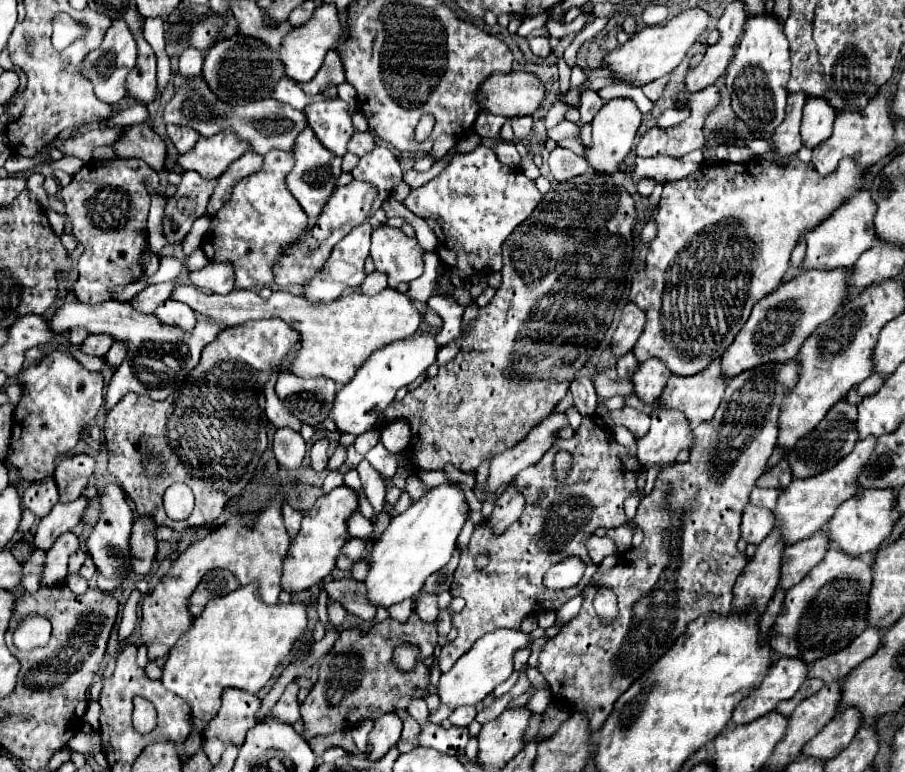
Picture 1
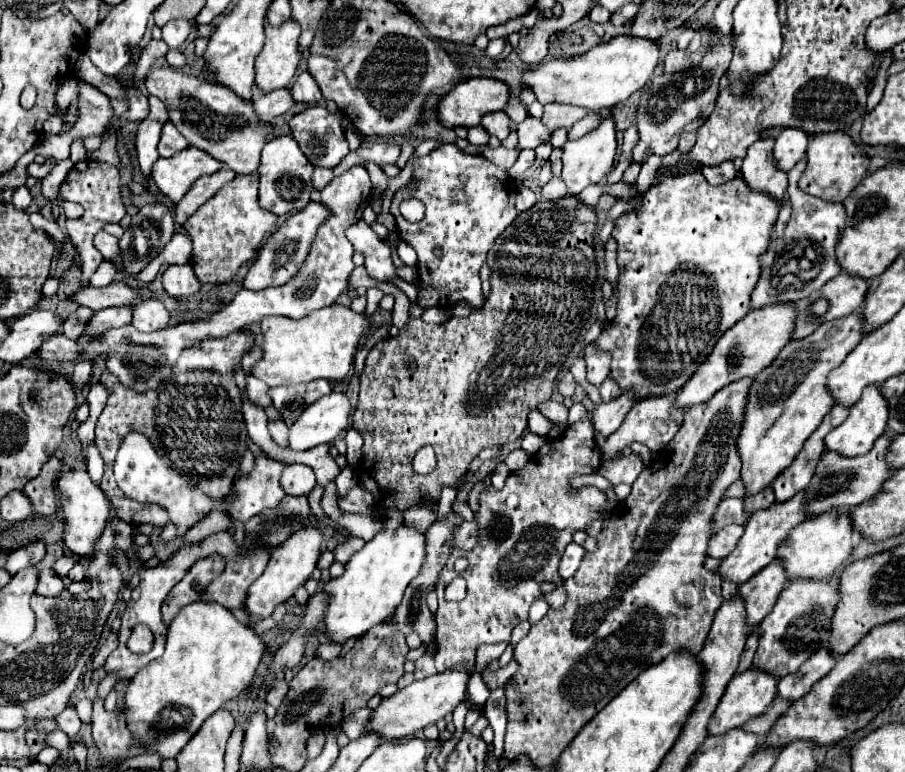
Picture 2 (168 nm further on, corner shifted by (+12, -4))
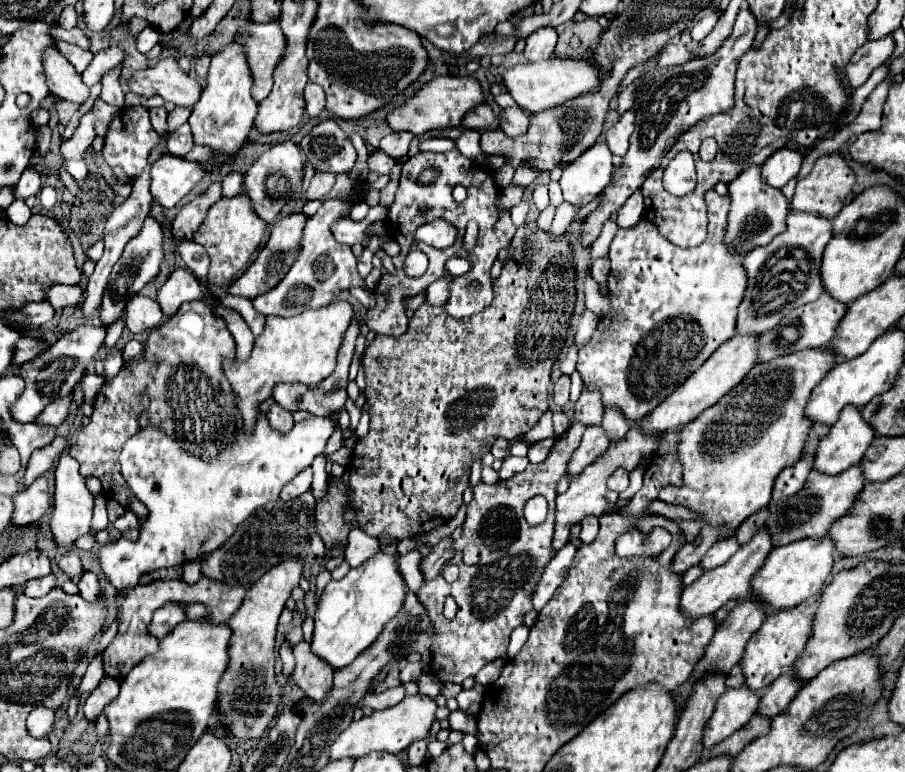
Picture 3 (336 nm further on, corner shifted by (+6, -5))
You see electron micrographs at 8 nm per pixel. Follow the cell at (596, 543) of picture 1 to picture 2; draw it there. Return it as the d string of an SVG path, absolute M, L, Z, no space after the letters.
M569 543L569 547L565 549L563 557L561 557L561 565L559 565L559 575L563 579L569 579L575 575L577 567L581 565L581 559L585 557L585 547L579 543Z

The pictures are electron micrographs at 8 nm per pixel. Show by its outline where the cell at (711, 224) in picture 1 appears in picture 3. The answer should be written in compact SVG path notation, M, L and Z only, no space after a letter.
M709 190L705 194L705 202L709 212L709 234L697 248L679 248L671 244L647 220L641 220L629 230L619 228L615 240L611 242L611 272L607 278L611 308L605 316L601 316L591 340L581 346L577 362L583 388L601 390L603 410L617 408L627 420L641 420L679 384L683 384L685 378L693 374L725 340L735 336L737 306L745 294L747 272L741 264L743 256L735 250L727 250L723 244L729 210L727 196L719 196L715 190Z

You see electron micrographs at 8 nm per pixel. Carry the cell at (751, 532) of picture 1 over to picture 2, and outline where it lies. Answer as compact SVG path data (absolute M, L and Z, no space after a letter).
M725 525L723 529L719 529L711 541L709 541L709 555L711 557L727 557L739 543L743 535L743 525Z

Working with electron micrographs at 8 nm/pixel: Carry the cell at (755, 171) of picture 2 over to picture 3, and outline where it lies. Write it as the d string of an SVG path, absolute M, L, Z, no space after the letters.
M749 166L737 180L729 184L731 208L727 216L727 246L735 248L739 254L751 252L755 246L769 244L785 228L785 218L789 214L787 200L779 188L769 188L763 184L761 168Z

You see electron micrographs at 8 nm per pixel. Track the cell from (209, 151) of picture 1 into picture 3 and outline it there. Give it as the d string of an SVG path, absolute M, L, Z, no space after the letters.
M165 154L151 166L151 196L163 208L173 208L205 176L199 162Z

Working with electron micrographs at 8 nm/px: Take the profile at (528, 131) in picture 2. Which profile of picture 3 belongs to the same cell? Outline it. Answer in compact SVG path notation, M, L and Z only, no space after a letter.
M503 108L499 112L499 128L507 136L519 136L525 134L525 130L529 128L529 118L519 108Z

